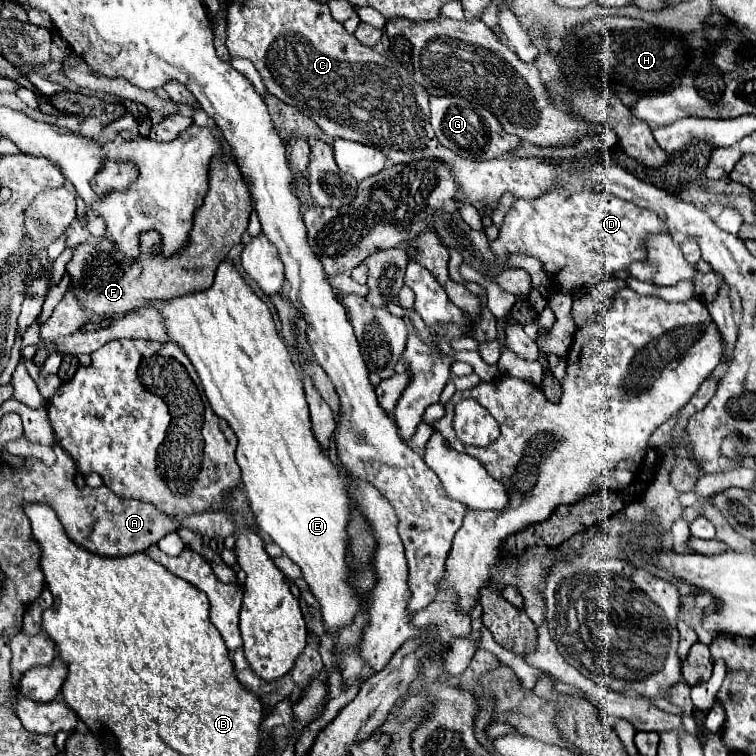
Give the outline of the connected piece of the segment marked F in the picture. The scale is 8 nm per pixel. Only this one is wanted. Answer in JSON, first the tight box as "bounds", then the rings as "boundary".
{"bounds":[67,153,253,313],"boundary":[[[231,153],[213,157],[209,167],[209,191],[205,203],[195,213],[195,223],[191,229],[189,245],[175,257],[157,259],[151,247],[159,243],[157,233],[145,233],[141,237],[141,257],[137,263],[127,263],[117,249],[103,241],[87,241],[75,247],[73,259],[67,265],[67,273],[73,283],[71,289],[87,309],[95,313],[127,313],[151,301],[165,301],[193,291],[203,291],[213,283],[219,263],[227,257],[233,245],[241,243],[243,233],[247,231],[249,217],[253,211],[253,197],[249,181],[243,177],[237,159]]]}

